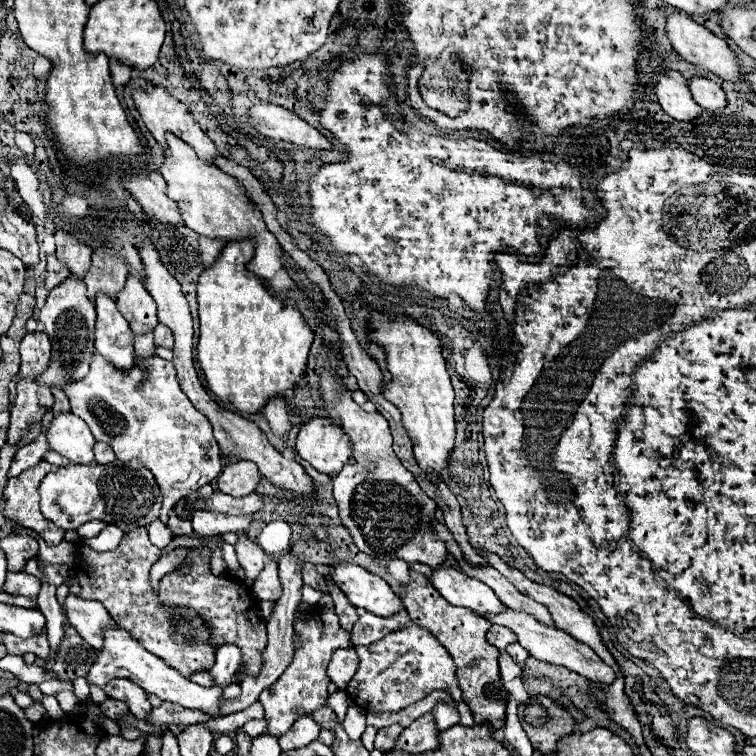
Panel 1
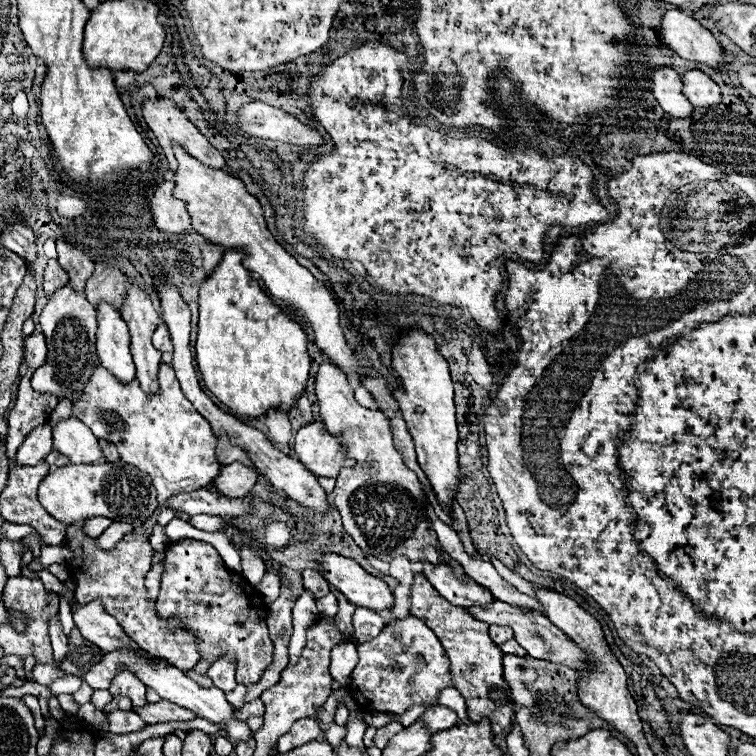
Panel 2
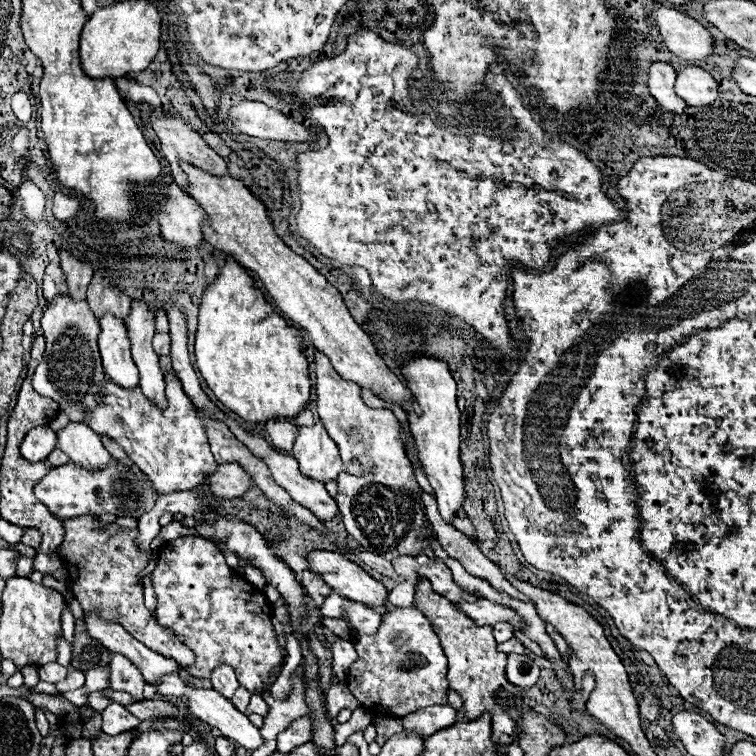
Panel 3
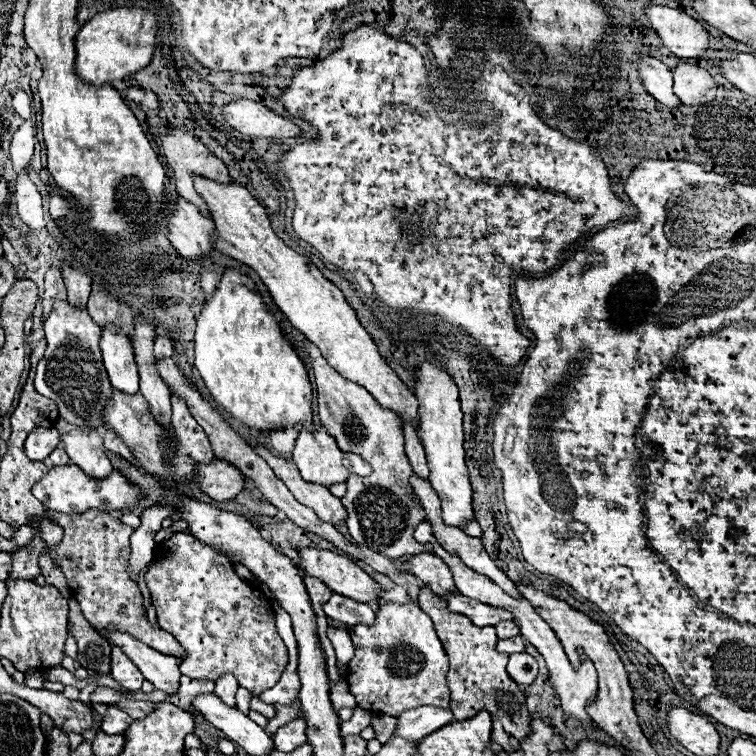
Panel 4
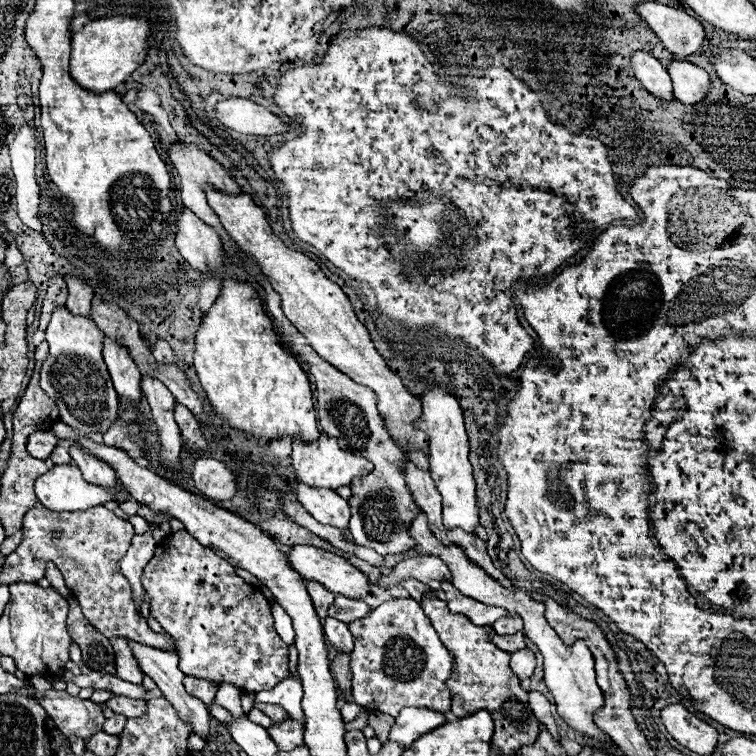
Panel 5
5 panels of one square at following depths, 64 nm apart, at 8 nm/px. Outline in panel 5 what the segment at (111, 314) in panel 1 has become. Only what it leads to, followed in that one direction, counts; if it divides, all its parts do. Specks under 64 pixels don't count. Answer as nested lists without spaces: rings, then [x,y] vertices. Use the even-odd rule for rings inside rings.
[[[106,338],[104,360],[106,360],[108,372],[112,376],[112,382],[114,382],[118,396],[130,398],[130,402],[138,402],[142,398],[142,390],[140,390],[142,374],[138,372],[130,354],[124,352],[124,346],[116,346],[116,342]]]

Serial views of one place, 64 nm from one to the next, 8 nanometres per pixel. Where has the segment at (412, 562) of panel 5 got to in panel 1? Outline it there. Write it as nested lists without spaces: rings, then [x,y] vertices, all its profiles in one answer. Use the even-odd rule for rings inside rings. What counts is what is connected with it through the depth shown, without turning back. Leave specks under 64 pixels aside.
[[[434,568],[428,580],[452,606],[470,608],[476,614],[496,614],[496,610],[504,606],[496,598],[496,594],[492,594],[492,588],[484,586],[482,582],[476,582],[474,578],[468,578],[456,568]]]

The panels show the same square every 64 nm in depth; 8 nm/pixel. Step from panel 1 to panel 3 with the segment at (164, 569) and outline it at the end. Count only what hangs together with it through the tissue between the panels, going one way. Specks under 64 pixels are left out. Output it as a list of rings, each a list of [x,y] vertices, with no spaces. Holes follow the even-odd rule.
[[[150,574],[146,575],[143,580],[144,587],[144,603],[145,606],[151,611],[155,612],[156,609],[156,593],[152,586]]]

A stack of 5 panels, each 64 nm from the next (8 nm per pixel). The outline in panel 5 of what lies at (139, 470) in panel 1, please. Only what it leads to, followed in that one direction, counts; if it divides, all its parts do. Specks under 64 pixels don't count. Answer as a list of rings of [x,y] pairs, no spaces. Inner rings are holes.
[[[70,464],[54,466],[36,478],[34,484],[38,500],[54,512],[76,512],[116,500],[100,486],[88,484],[80,470]]]

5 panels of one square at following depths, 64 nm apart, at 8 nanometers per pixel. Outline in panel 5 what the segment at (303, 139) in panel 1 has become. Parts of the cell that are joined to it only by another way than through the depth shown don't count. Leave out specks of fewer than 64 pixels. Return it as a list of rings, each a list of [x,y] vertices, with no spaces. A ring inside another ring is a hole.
[[[228,98],[218,102],[214,108],[214,114],[218,122],[222,122],[224,126],[240,134],[272,136],[272,134],[282,134],[288,130],[288,126],[270,110],[244,98]]]

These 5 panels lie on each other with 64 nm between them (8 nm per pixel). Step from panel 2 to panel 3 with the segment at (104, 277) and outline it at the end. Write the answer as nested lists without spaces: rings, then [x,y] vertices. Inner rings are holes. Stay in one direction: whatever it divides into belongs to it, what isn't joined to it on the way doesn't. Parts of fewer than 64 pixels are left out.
[[[100,272],[94,274],[94,280],[88,286],[88,298],[86,300],[88,300],[90,310],[94,312],[96,318],[102,318],[104,314],[112,314],[124,322],[130,314],[132,300],[128,296],[120,294],[108,282],[108,278],[104,280],[104,276],[100,276]]]

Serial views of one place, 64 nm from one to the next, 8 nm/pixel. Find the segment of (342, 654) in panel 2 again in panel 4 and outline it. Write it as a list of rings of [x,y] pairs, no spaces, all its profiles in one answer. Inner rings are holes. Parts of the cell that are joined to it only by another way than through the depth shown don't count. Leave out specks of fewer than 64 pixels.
[[[328,626],[328,638],[334,644],[336,658],[338,658],[338,668],[346,668],[346,664],[352,660],[352,654],[354,654],[354,644],[350,640],[348,630]]]

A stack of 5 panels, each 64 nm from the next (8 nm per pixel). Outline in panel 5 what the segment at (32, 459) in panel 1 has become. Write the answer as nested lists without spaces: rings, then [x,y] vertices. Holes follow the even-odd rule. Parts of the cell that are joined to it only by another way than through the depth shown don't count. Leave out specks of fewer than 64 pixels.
[[[36,432],[36,434],[30,434],[26,450],[30,452],[30,456],[34,456],[38,460],[46,460],[52,454],[52,450],[56,448],[56,444],[58,444],[58,440],[56,440],[54,434]]]

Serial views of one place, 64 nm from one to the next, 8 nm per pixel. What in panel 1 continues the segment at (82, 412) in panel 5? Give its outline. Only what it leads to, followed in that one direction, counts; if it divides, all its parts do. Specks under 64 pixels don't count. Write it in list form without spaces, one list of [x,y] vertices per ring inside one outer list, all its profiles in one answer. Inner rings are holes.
[[[66,278],[56,290],[50,292],[42,312],[40,322],[46,326],[46,334],[52,344],[50,366],[36,378],[36,384],[48,388],[64,388],[70,382],[82,380],[90,372],[90,360],[94,356],[94,304],[86,298],[86,286],[76,278]]]

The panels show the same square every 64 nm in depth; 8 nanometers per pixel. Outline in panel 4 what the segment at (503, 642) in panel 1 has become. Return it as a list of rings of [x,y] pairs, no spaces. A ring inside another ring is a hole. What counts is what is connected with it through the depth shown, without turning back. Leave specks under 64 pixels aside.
[[[498,622],[496,632],[498,632],[498,638],[512,638],[520,634],[520,626],[518,622]]]

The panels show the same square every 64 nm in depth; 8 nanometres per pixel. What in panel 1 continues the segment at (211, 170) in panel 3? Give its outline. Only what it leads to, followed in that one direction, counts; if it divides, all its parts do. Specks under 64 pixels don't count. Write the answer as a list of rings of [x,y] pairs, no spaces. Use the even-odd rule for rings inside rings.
[[[152,88],[150,92],[138,90],[138,92],[132,94],[132,98],[134,98],[134,104],[136,104],[136,108],[138,108],[138,112],[140,112],[146,128],[152,132],[152,136],[156,138],[156,142],[158,142],[164,150],[168,150],[164,134],[166,134],[166,132],[172,132],[172,134],[176,134],[180,140],[184,140],[188,146],[192,146],[192,148],[196,150],[196,154],[198,154],[200,158],[204,158],[206,162],[212,162],[212,164],[214,164],[214,158],[220,156],[218,150],[214,148],[214,142],[200,130],[200,126],[196,124],[196,120],[188,114],[188,108],[186,108],[182,102],[174,100],[170,94],[166,94],[164,88]]]

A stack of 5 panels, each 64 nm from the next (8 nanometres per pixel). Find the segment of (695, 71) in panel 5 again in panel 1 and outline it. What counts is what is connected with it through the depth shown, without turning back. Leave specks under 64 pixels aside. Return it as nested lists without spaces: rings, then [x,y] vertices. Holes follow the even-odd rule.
[[[692,76],[688,80],[688,90],[690,90],[694,102],[700,104],[706,110],[716,110],[716,108],[724,108],[726,106],[724,90],[716,82],[712,82],[708,78]]]

